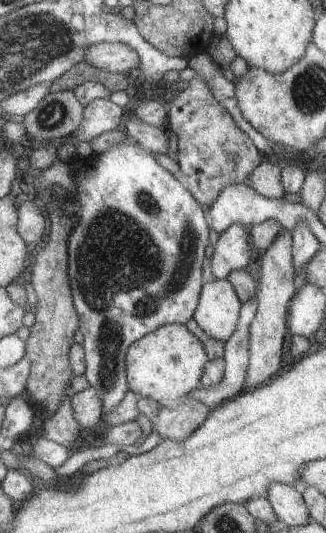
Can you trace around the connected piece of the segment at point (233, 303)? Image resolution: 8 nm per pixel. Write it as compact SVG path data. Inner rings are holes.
M227 278L203 284L194 319L206 334L226 342L234 335L241 317L242 302Z

